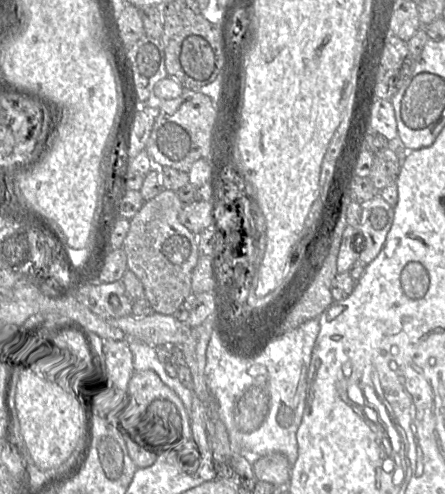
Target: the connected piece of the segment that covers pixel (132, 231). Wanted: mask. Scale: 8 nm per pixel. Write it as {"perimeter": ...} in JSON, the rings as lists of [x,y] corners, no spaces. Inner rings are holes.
{"perimeter":[[[163,189],[129,220],[129,230],[122,249],[126,254],[127,268],[140,280],[144,296],[154,312],[173,315],[184,299],[192,292],[192,272],[199,259],[197,236],[179,221],[183,203],[175,191]]]}

